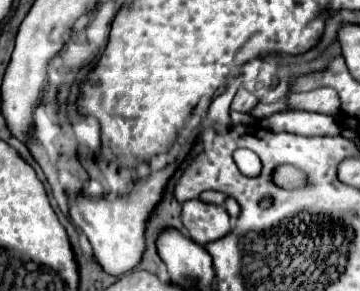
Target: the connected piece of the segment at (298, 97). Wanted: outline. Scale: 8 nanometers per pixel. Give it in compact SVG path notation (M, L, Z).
M317 88L311 92L291 92L289 94L289 108L309 110L309 112L321 112L329 116L337 116L341 112L339 108L339 96L333 88Z

